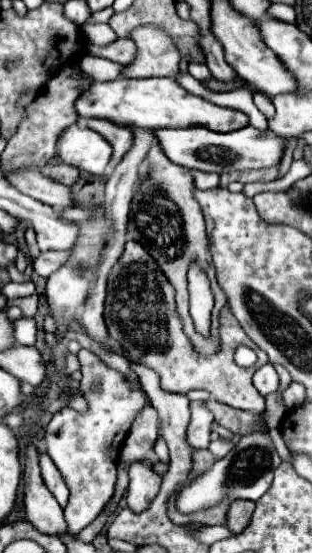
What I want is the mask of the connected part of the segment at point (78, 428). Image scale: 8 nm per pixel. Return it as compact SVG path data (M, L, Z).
M80 349L78 361L82 369L80 391L88 401L88 409L82 413L74 409L60 409L46 427L48 455L70 489L64 519L72 535L90 525L112 499L116 485L118 447L124 443L136 415L142 413L142 409L150 403L138 381L132 381L128 375L108 367L94 353Z

